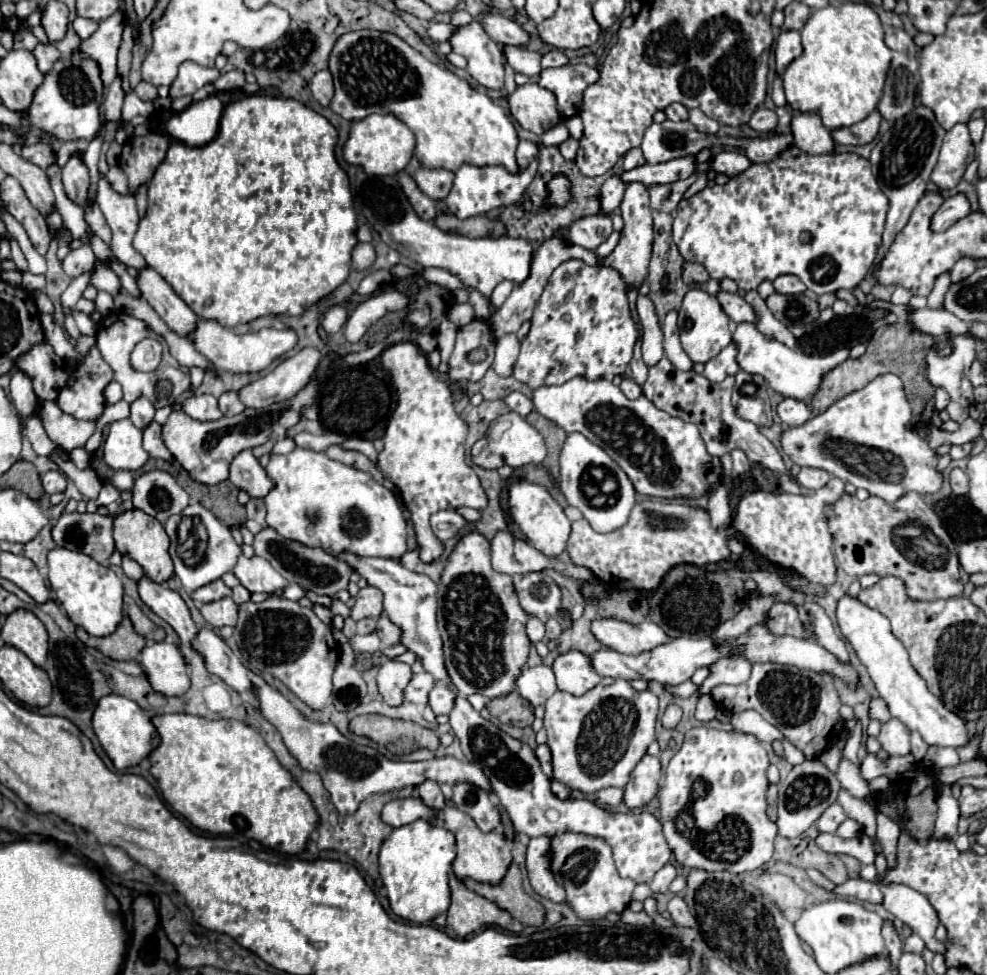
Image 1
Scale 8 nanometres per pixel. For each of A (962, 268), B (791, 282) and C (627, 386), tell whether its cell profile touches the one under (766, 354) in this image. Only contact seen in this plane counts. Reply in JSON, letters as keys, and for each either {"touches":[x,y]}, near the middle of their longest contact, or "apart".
{"A":"apart","B":"apart","C":"apart"}

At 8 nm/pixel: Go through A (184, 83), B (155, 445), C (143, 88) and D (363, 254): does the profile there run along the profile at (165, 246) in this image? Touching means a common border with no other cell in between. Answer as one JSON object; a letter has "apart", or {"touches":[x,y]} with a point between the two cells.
{"A":"apart","B":"apart","C":"apart","D":{"touches":[351,255]}}

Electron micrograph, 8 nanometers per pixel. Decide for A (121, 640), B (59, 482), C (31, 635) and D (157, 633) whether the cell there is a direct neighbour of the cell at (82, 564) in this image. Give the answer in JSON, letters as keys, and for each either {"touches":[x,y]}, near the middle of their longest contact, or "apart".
{"A":{"touches":[107,634]},"B":"apart","C":"apart","D":{"touches":[122,605]}}

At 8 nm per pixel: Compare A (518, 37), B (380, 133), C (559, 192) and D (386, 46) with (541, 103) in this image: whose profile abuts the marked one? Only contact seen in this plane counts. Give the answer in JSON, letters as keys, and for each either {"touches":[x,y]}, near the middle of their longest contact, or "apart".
{"A":"apart","B":"apart","C":"apart","D":{"touches":[509,114]}}

